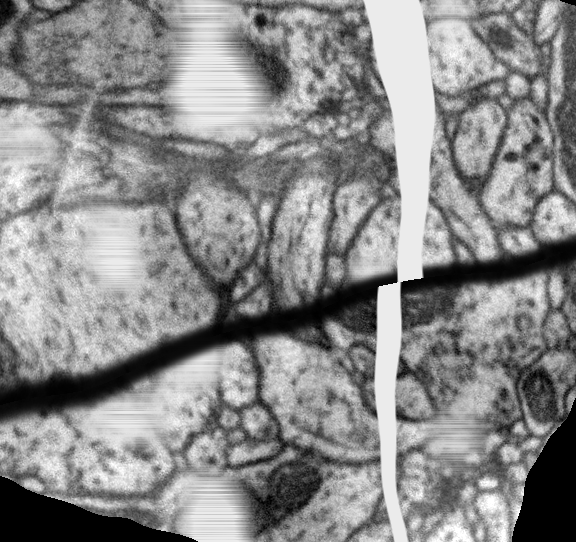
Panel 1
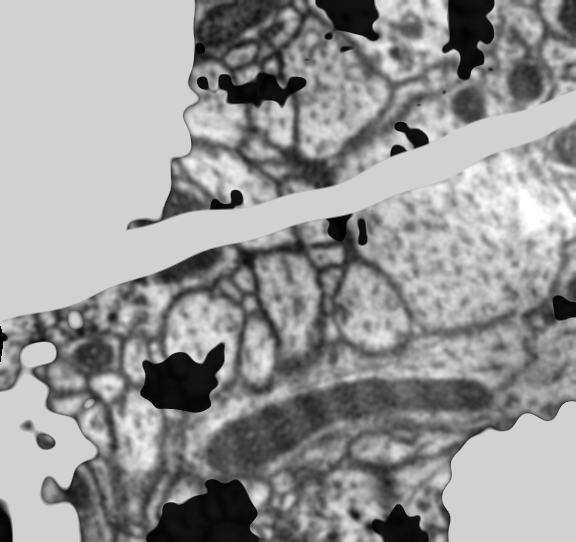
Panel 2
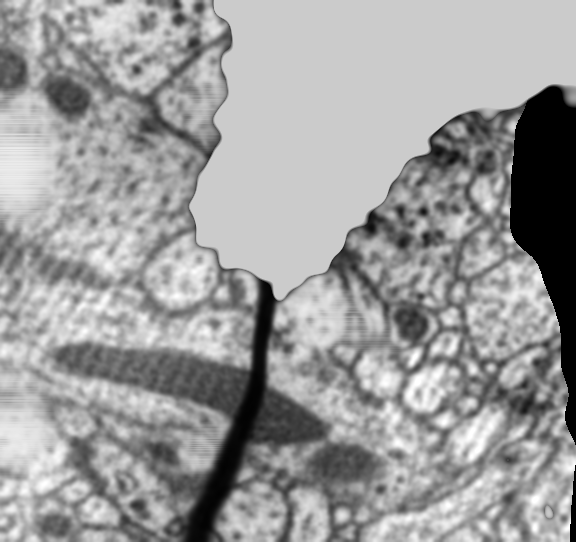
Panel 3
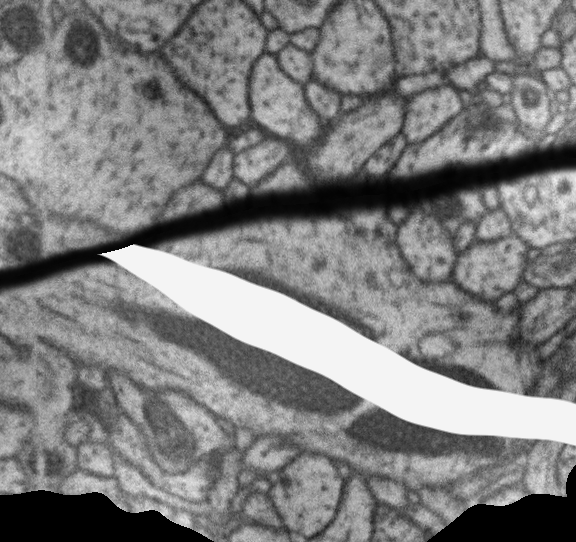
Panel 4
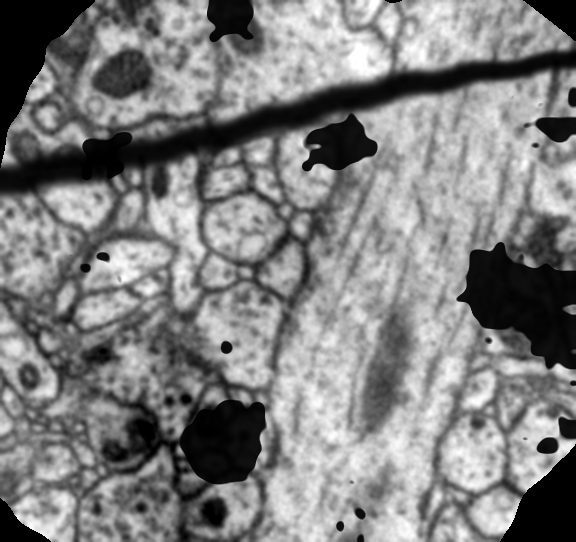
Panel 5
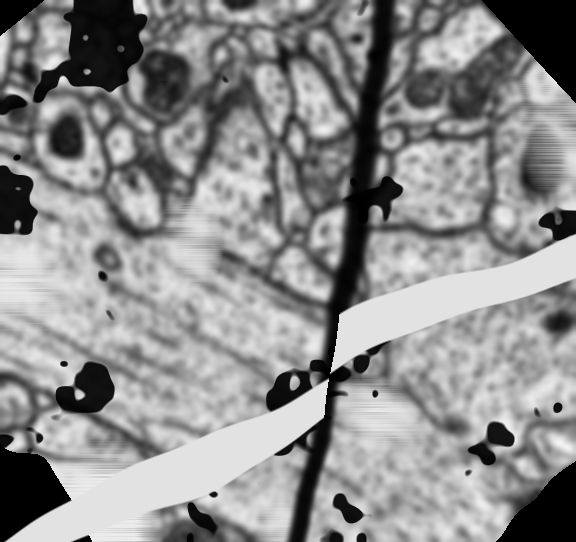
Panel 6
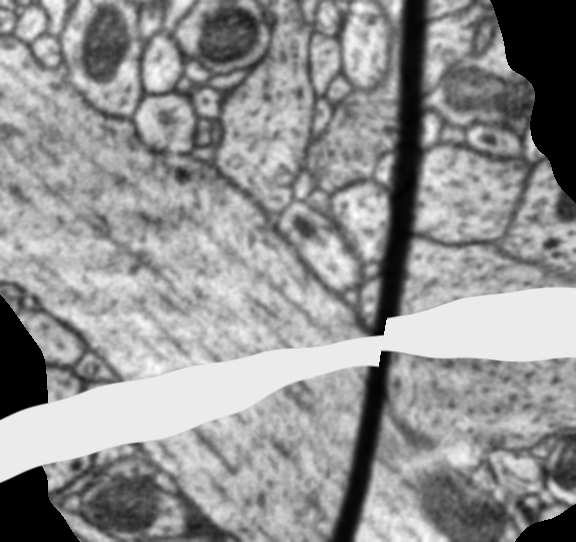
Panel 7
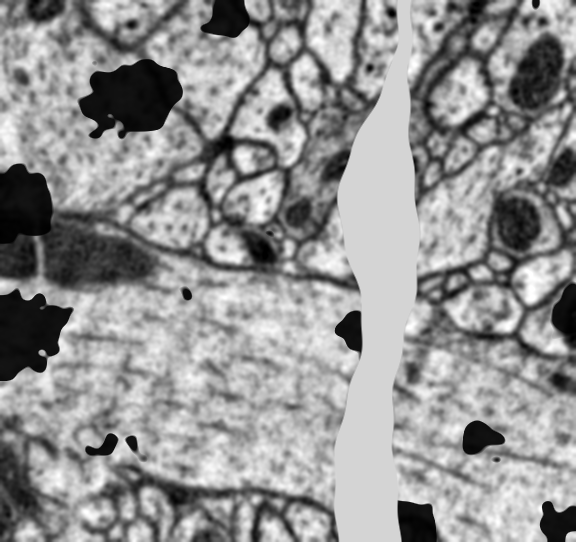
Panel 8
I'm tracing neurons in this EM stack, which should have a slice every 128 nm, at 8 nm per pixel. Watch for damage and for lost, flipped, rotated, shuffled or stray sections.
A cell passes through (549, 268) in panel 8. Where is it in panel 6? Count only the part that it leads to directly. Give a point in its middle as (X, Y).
(119, 141)

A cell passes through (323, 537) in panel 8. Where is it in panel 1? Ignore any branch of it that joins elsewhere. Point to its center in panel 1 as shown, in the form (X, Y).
(455, 60)

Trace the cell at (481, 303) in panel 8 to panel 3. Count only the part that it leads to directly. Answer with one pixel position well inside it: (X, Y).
(378, 374)

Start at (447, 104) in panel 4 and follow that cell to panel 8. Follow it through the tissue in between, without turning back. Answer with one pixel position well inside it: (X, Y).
(463, 150)

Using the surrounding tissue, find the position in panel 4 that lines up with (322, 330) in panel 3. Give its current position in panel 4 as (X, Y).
(363, 218)

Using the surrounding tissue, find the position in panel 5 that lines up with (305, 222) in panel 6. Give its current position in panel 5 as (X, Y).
(223, 260)

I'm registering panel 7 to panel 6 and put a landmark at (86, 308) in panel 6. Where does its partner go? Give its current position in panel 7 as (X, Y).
(87, 220)

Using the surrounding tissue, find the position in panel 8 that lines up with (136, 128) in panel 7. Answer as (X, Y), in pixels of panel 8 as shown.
(504, 339)

